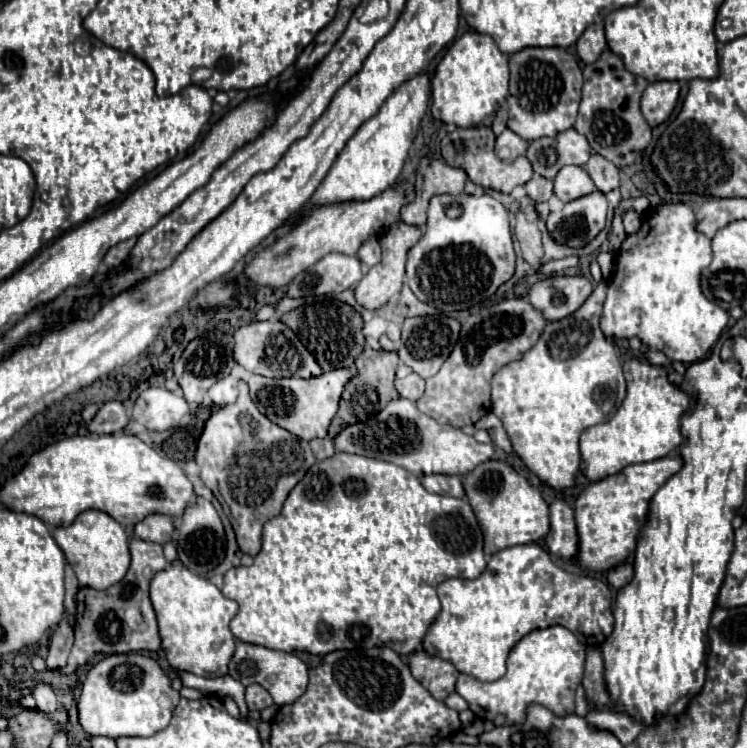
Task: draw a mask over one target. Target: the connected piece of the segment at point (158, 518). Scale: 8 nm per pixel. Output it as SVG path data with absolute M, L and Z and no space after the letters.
M150 514L142 522L136 524L134 534L148 542L166 544L166 542L170 542L170 538L174 534L174 518L170 518L166 514Z

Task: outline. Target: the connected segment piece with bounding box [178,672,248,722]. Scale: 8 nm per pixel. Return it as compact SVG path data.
M178 672L180 680L184 686L188 688L196 688L202 694L214 694L214 696L232 696L240 708L240 720L248 722L248 708L244 702L244 686L240 682L236 682L230 676L218 676L218 678L202 678L202 676L194 676L190 672Z

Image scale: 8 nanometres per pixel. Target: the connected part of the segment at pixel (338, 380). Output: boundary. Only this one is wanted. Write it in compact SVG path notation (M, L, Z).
M356 366L350 368L338 368L326 374L320 374L316 378L266 378L266 376L250 376L248 386L250 386L250 396L254 404L258 406L264 416L278 424L280 428L292 432L294 436L302 440L314 440L314 438L326 438L328 436L328 426L332 418L338 412L338 402L340 396L346 388L346 384L358 376Z

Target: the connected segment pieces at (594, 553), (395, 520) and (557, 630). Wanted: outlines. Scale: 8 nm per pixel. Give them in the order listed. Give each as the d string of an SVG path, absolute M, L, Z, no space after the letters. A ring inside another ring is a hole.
M666 456L654 462L632 464L626 466L620 474L608 476L600 482L590 484L582 490L576 500L576 526L580 536L578 564L588 570L604 572L628 560L628 556L636 550L636 540L642 526L648 522L650 500L658 492L658 488L674 476L682 468L682 456ZM612 480L612 482L610 482Z
M338 452L328 460L316 462L308 470L308 474L296 484L296 488L288 494L280 516L276 516L264 524L264 542L262 542L262 550L254 558L254 564L250 568L240 566L240 568L228 570L224 574L222 594L230 600L236 600L240 606L238 614L230 622L230 630L240 642L264 646L270 650L310 652L310 654L318 654L318 656L330 654L334 650L390 646L394 652L408 656L422 646L422 642L424 642L422 638L426 636L428 628L432 626L432 622L440 614L440 600L436 594L438 584L448 578L470 578L472 580L472 578L478 578L484 570L486 570L486 558L484 558L484 550L482 550L482 530L480 530L478 520L466 500L428 492L420 484L418 476L408 474L408 470L404 470L396 464L366 458L366 456Z
M550 626L546 630L534 630L524 636L508 656L508 672L494 682L480 682L468 674L460 674L456 692L470 704L470 710L494 722L496 726L514 726L526 720L526 712L532 704L540 704L556 716L568 716L574 712L574 696L584 672L586 648L564 626Z

